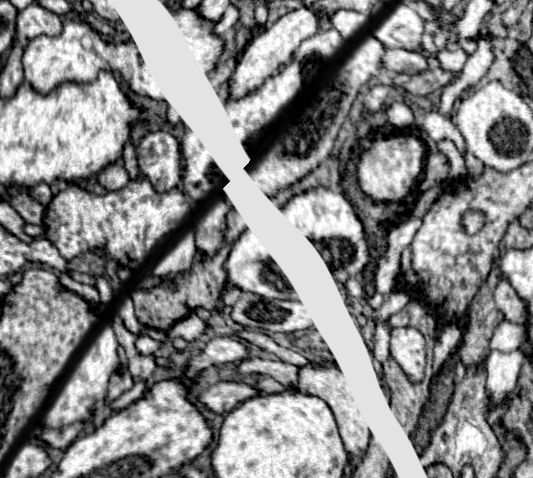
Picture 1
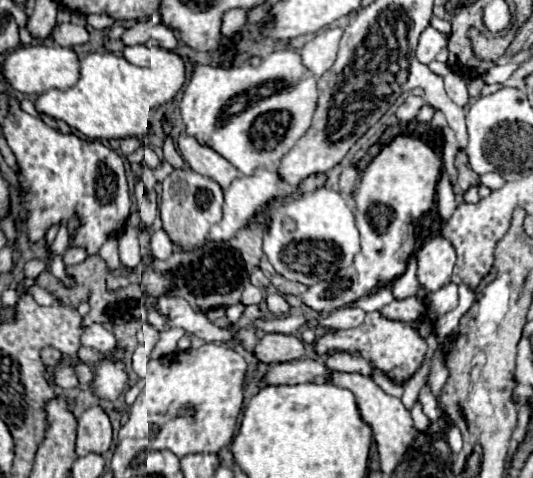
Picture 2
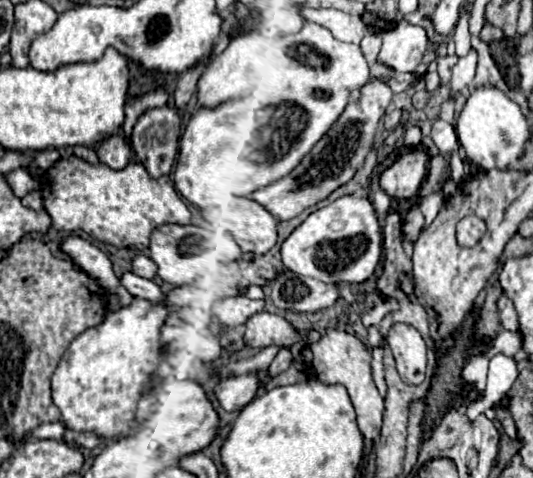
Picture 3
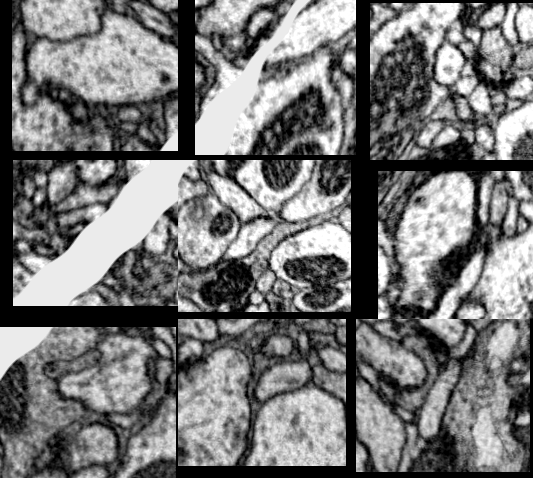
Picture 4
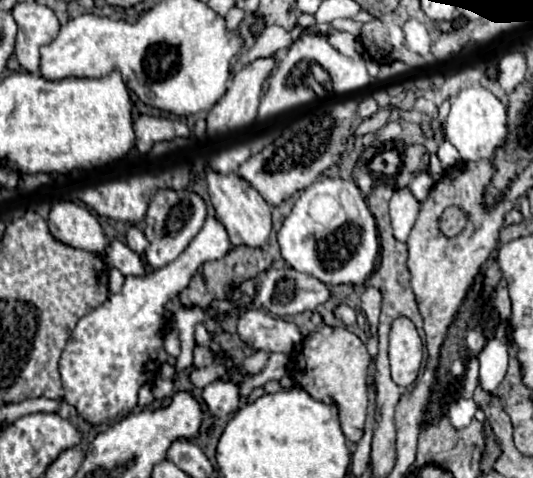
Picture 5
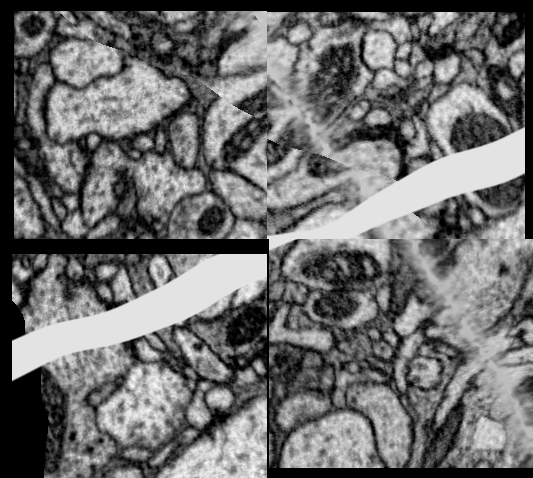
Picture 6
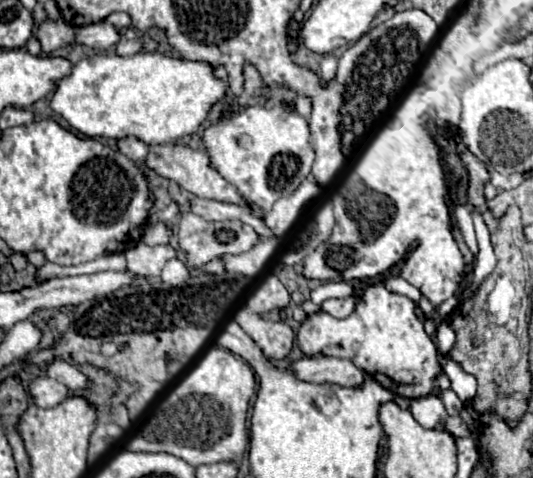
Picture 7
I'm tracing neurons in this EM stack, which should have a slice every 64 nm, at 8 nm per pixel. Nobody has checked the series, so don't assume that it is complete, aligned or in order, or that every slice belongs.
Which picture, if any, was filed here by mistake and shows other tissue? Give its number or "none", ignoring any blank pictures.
none

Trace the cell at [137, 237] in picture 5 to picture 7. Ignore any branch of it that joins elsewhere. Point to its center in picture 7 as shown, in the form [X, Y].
[177, 271]

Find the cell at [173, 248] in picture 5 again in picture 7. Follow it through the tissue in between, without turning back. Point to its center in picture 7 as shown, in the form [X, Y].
[202, 241]

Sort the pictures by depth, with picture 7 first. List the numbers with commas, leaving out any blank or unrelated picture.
7, 2, 4, 6, 1, 3, 5

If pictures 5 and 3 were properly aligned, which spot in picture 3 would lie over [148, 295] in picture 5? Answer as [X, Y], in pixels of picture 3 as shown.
[156, 312]

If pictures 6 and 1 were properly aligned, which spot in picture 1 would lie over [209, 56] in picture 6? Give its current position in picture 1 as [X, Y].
[235, 59]

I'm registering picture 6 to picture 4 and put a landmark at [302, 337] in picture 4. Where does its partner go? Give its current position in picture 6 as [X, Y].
[332, 358]

